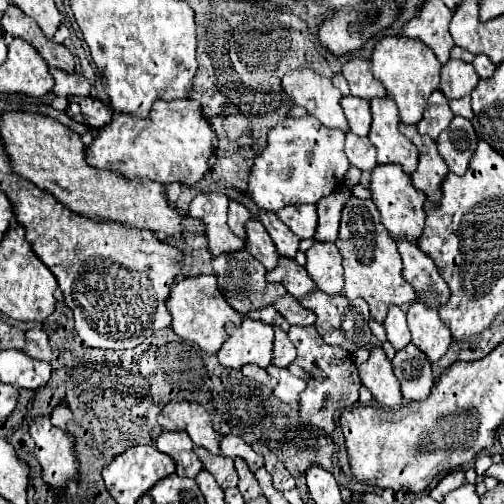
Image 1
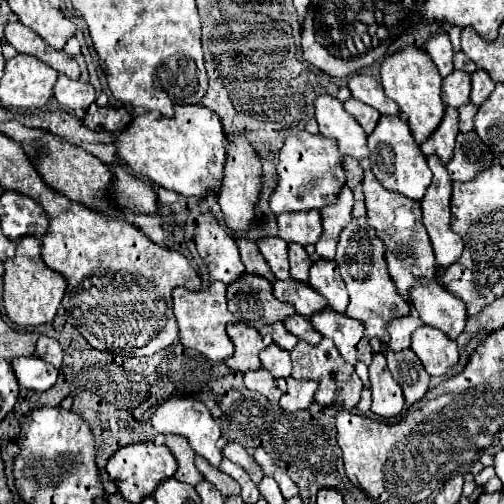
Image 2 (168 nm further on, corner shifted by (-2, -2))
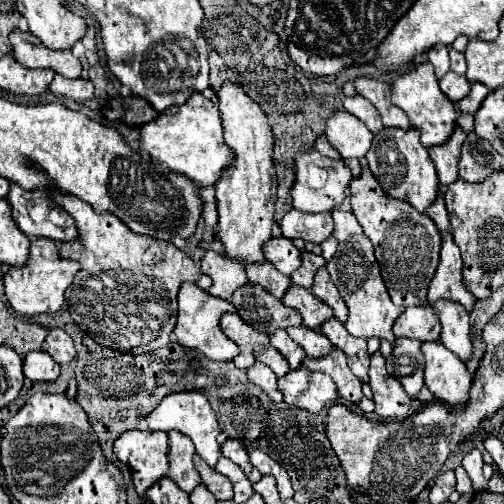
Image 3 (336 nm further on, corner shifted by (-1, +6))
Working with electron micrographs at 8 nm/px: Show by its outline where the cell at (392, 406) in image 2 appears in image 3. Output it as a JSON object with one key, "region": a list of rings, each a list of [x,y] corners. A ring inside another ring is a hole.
{"region":[[[381,352],[371,356],[369,366],[369,384],[373,390],[375,414],[379,418],[407,418],[411,408],[411,398],[403,390],[403,386],[387,374],[385,358]]]}

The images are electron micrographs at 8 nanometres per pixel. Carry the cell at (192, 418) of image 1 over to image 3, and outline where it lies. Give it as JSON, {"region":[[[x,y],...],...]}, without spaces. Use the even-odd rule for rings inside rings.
{"region":[[[189,390],[189,392],[175,392],[165,396],[165,400],[161,400],[161,404],[145,418],[149,430],[161,430],[161,432],[169,432],[169,430],[179,430],[181,434],[189,436],[195,444],[197,454],[209,464],[215,466],[217,460],[221,458],[221,448],[217,442],[219,436],[219,424],[215,418],[213,408],[209,406],[209,400],[197,392],[197,390]]]}

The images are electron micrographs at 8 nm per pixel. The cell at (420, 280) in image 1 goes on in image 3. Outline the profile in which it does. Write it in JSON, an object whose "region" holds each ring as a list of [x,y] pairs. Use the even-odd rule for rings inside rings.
{"region":[[[437,300],[431,306],[441,322],[441,342],[465,362],[473,352],[469,338],[469,312],[453,300]]]}

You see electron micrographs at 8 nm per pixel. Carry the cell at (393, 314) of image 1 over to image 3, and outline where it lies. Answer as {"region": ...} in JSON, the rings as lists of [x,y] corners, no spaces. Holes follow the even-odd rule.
{"region":[[[429,304],[407,308],[393,324],[395,336],[407,336],[415,340],[439,340],[439,332],[439,320]]]}

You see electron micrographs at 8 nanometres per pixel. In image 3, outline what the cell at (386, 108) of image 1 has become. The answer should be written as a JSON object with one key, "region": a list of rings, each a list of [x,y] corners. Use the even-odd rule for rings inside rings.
{"region":[[[383,128],[379,134],[373,136],[367,160],[373,176],[389,196],[411,202],[411,206],[419,212],[425,212],[425,208],[435,200],[439,180],[427,148],[419,142],[417,128],[407,128],[407,132],[403,132],[403,128]]]}

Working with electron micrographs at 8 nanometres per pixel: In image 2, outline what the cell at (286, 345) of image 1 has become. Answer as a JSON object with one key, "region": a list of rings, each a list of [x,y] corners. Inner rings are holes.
{"region":[[[270,344],[266,350],[260,352],[262,368],[266,368],[274,378],[288,378],[290,376],[290,354],[276,344]]]}

